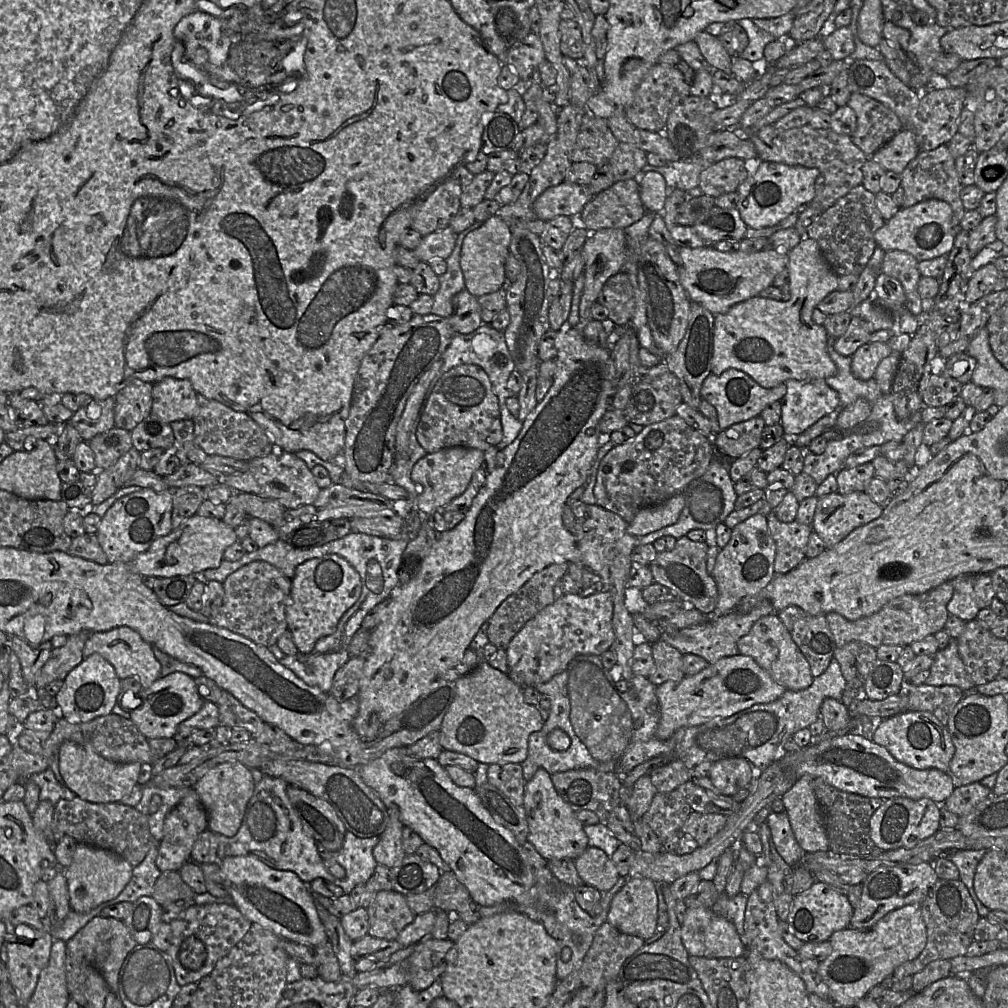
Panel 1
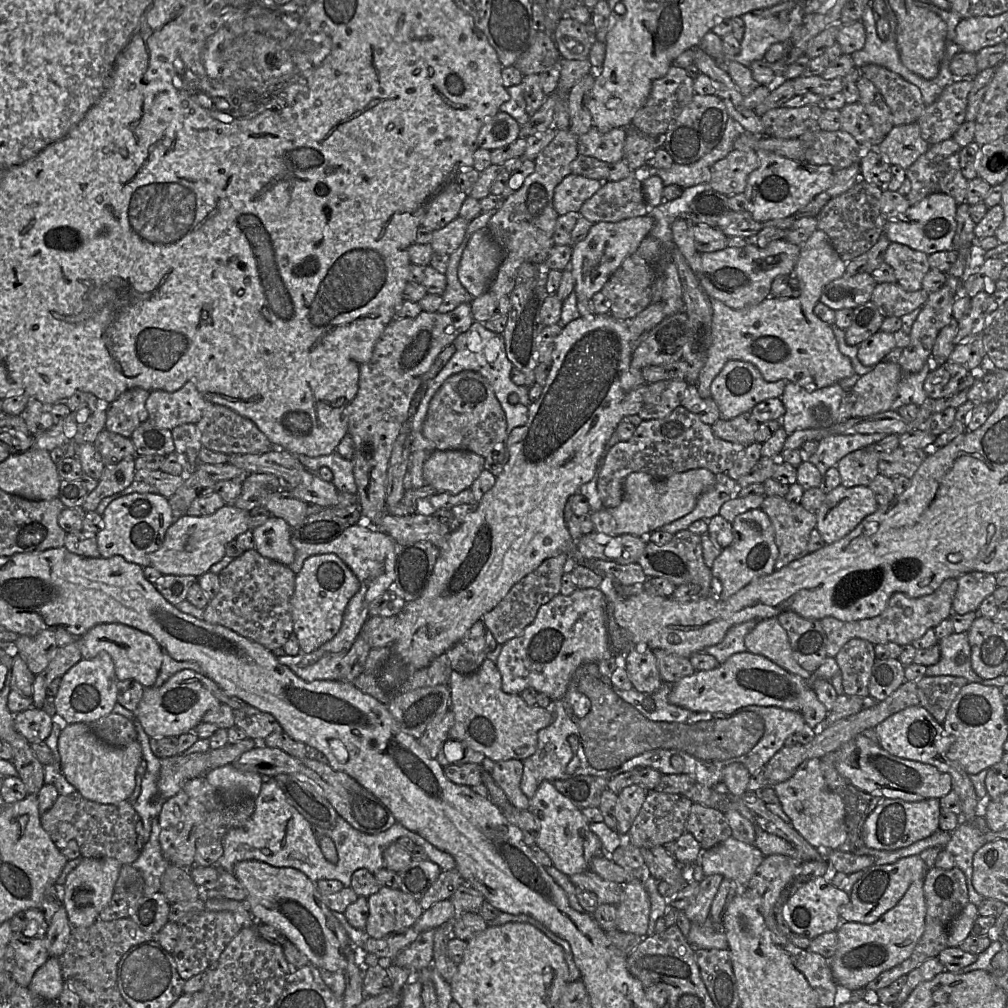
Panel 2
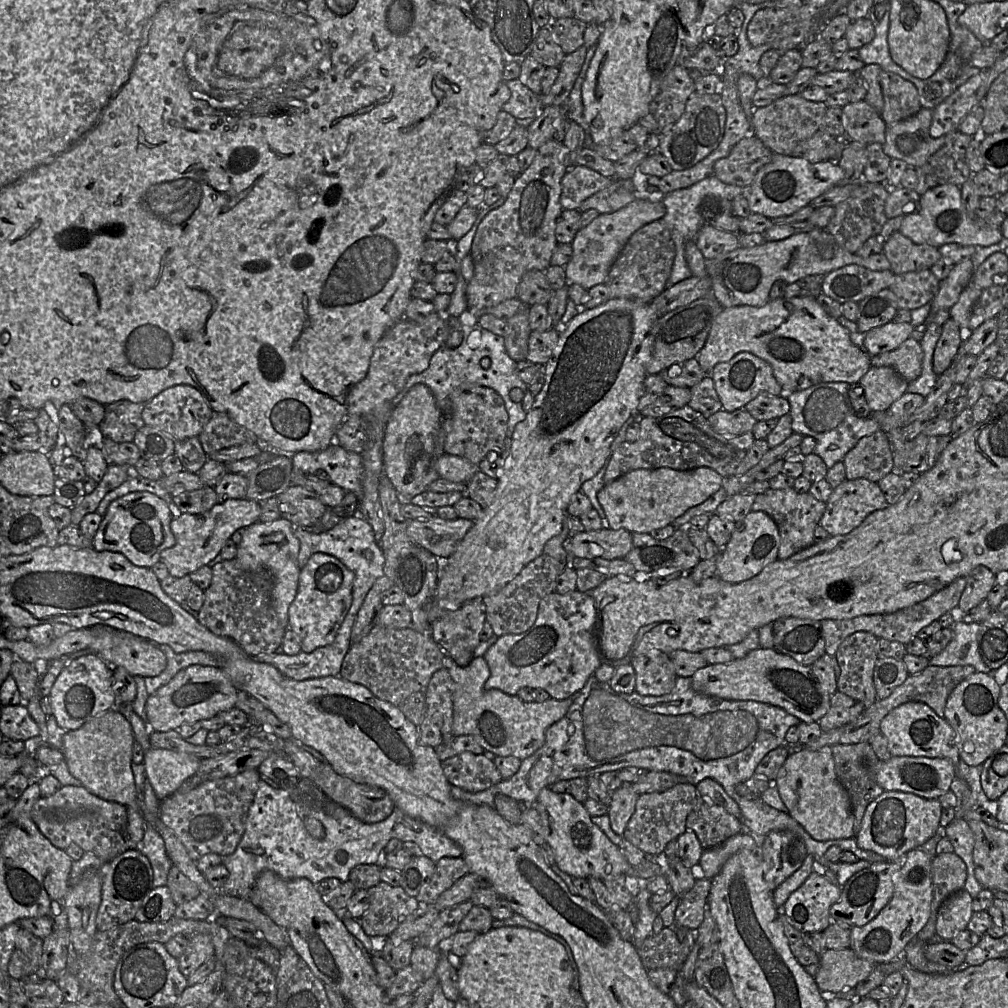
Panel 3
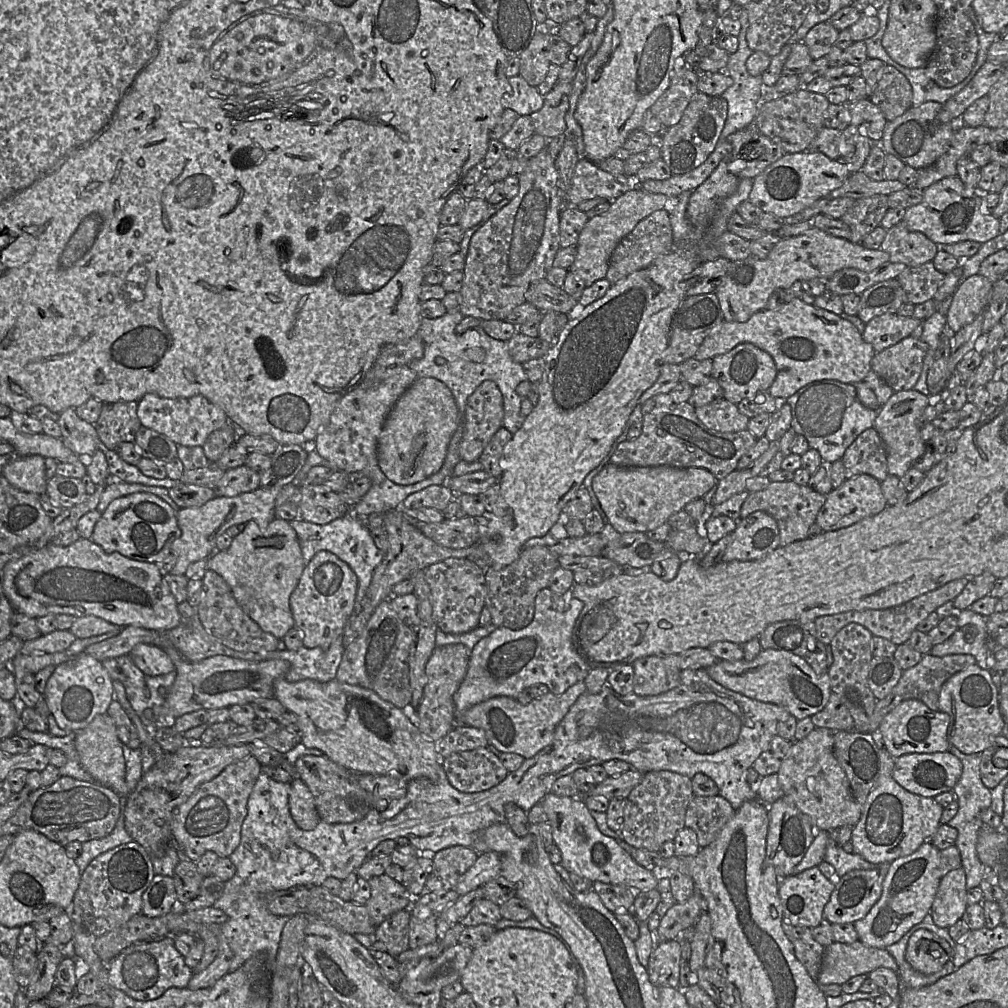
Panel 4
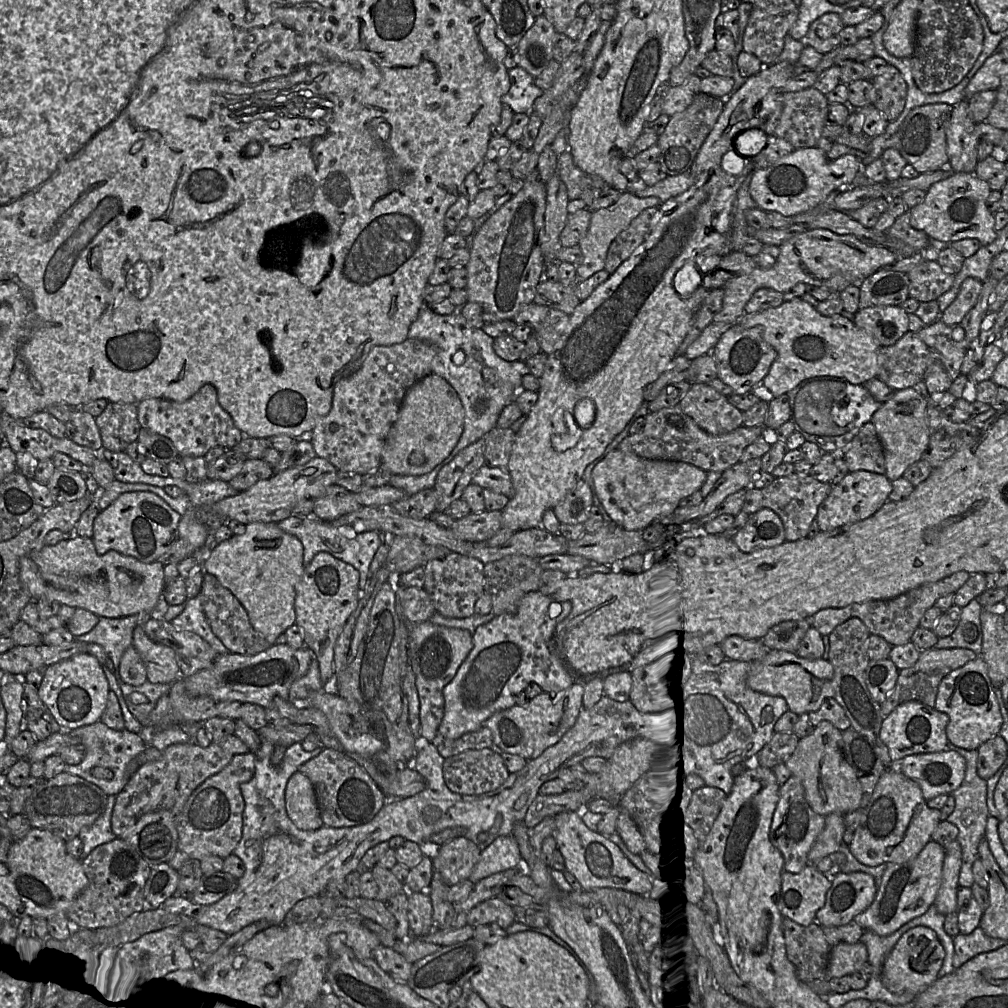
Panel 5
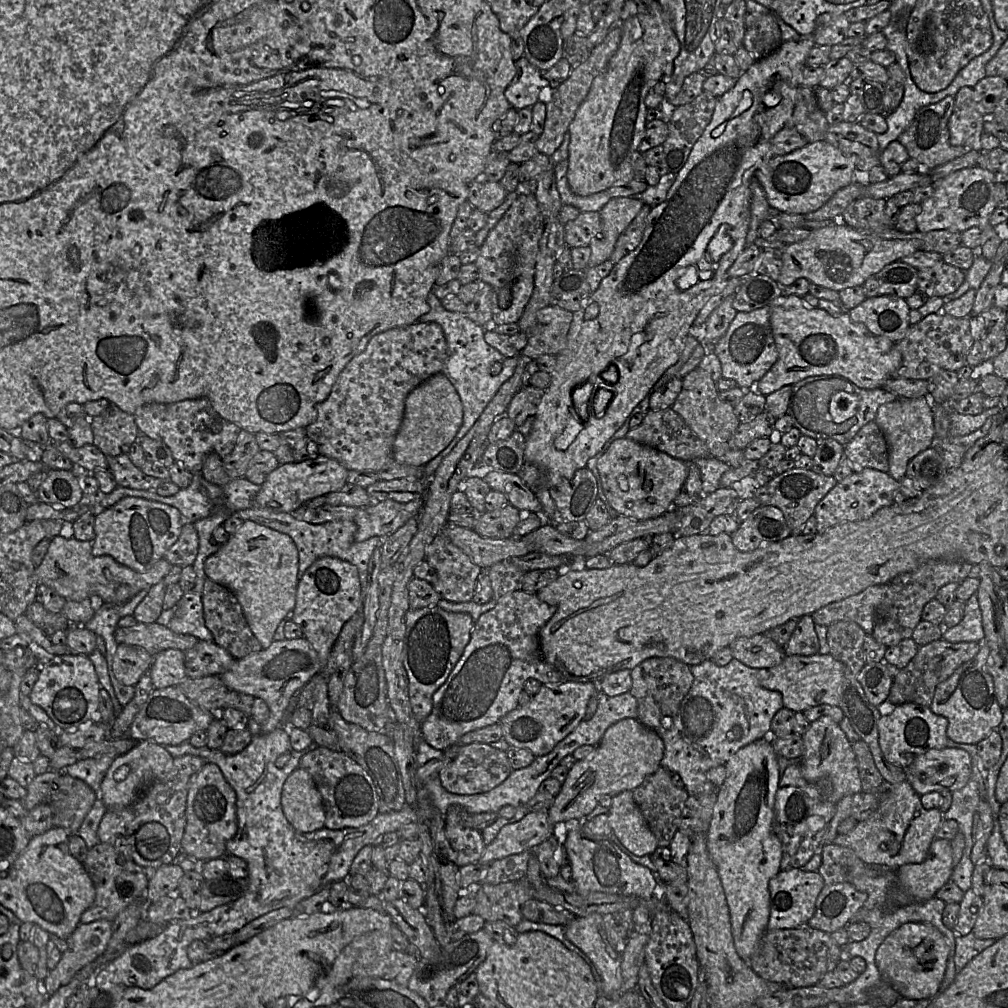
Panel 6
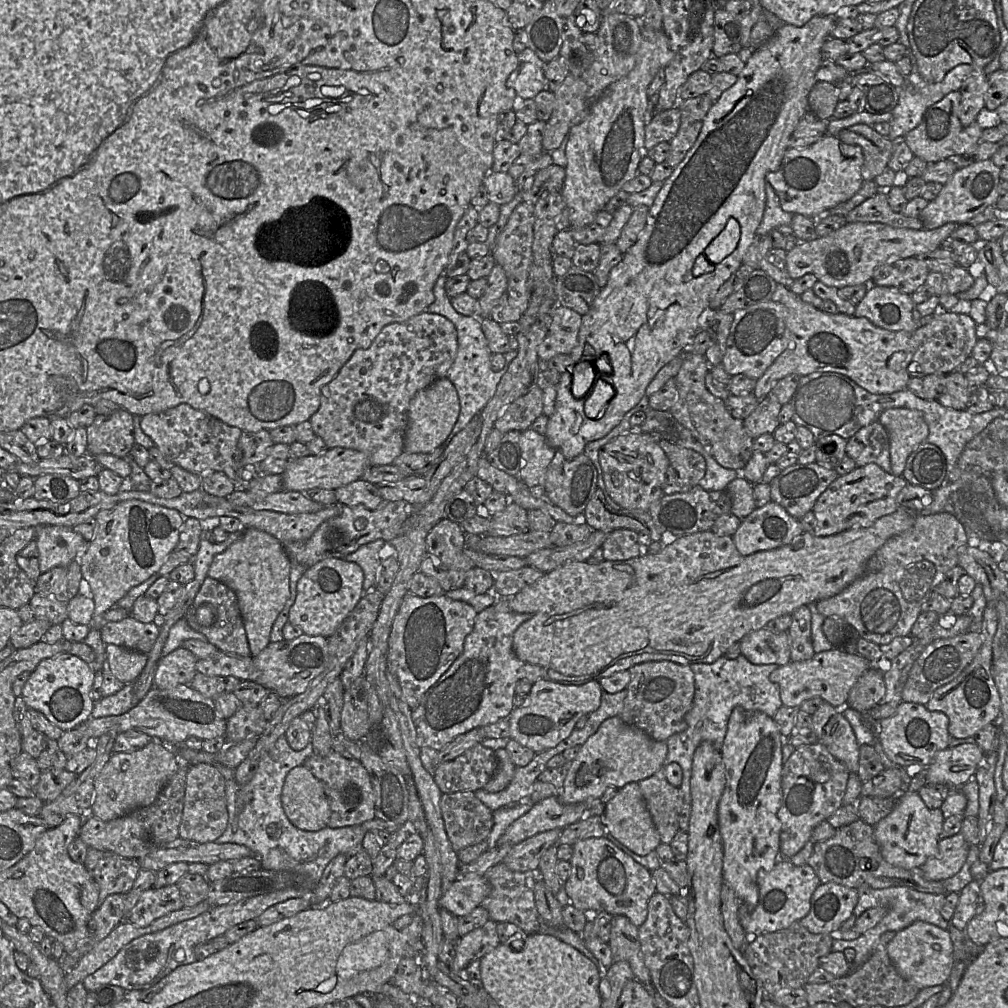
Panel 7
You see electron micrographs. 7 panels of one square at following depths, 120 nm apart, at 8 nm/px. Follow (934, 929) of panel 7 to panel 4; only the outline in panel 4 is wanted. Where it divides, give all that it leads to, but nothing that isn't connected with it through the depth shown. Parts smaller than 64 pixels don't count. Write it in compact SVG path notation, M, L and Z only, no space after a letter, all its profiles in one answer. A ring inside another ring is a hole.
M919 929L912 934L905 952L905 959L911 967L925 975L940 971L948 961L952 961L952 957L953 950L949 943L927 929Z

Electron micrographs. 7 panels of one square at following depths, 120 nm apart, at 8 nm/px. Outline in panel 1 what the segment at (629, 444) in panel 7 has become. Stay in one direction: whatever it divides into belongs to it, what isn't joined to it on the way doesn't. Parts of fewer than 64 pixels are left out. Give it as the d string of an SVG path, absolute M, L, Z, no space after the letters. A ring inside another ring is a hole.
M676 494L664 502L638 511L628 523L627 532L641 537L677 522L684 507L684 494Z

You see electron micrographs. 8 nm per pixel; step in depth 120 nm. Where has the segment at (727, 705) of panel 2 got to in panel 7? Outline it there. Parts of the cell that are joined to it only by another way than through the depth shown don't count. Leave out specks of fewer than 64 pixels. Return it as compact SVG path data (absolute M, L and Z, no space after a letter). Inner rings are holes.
M841 647L815 654L811 659L779 666L769 680L779 686L782 705L798 708L804 701L819 697L833 707L844 707L851 688L872 664L859 654L850 654Z

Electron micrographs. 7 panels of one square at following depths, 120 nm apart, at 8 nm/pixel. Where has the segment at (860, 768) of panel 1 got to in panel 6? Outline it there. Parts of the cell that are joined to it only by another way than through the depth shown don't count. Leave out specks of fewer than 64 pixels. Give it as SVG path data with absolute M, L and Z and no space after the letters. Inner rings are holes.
M960 748L931 749L917 756L906 769L907 780L921 796L963 788L971 774L971 756Z

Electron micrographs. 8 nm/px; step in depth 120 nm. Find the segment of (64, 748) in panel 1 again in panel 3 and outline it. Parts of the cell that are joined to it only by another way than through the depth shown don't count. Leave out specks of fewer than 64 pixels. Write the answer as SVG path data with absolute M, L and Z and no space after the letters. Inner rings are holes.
M112 708L92 718L80 728L68 731L63 737L62 752L69 772L90 793L104 800L132 807L145 819L142 804L138 801L132 770L134 742L130 722L117 709Z

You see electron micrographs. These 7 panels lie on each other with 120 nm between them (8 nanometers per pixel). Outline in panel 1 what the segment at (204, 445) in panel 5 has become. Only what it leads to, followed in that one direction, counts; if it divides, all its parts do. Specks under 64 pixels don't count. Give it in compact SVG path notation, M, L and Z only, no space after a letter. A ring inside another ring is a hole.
M166 377L153 384L151 414L157 416L164 423L192 419L197 413L197 392L187 379L174 379Z

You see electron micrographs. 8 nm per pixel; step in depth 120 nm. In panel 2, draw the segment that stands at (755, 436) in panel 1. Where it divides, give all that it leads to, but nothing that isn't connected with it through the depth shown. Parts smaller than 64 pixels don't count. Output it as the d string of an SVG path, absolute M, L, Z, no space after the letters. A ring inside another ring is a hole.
M745 412L730 420L719 418L711 425L711 429L716 437L747 447L755 442L755 434L759 425L760 423L751 412Z

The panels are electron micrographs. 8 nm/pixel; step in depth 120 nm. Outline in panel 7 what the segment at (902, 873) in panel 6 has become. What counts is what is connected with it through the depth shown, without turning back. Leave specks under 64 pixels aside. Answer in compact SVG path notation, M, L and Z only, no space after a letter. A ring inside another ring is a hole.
M961 833L940 839L937 854L920 866L924 877L932 881L952 877L965 863L969 847Z

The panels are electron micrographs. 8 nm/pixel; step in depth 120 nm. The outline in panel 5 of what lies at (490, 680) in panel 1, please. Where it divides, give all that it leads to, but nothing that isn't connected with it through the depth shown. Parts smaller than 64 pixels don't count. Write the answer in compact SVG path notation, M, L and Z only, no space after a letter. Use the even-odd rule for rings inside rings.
M574 682L558 693L542 691L525 705L514 705L495 713L484 722L484 726L491 730L493 742L503 752L520 755L527 761L535 759L575 724L583 706L584 685Z

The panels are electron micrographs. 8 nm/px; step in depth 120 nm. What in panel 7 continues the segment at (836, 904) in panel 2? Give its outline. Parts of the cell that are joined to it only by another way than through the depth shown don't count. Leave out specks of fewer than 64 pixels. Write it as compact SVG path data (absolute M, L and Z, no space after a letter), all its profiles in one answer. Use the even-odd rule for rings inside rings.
M778 853L774 868L769 872L764 872L755 908L750 910L746 904L740 904L738 918L743 930L750 938L776 932L799 922L809 913L811 897L820 884L818 876L809 864L794 865L789 859L783 858L781 853Z

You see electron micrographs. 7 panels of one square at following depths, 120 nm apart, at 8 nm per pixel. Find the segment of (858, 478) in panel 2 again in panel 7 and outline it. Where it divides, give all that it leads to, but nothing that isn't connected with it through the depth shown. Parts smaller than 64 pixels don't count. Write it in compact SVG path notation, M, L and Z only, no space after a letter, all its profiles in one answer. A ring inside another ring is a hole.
M879 420L862 427L854 436L847 440L846 454L854 460L857 467L874 463L885 472L891 473L889 435Z

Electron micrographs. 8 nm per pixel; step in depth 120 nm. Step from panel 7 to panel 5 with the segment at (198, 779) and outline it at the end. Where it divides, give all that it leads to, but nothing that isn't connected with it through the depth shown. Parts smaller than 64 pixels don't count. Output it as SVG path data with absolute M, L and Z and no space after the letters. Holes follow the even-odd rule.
M255 752L233 756L218 773L203 781L189 796L176 817L178 850L190 860L200 861L208 855L221 859L228 857L236 848L242 834L244 800L240 785L248 782L255 771Z

